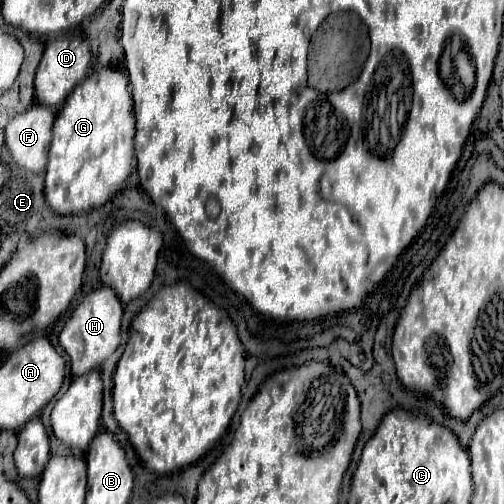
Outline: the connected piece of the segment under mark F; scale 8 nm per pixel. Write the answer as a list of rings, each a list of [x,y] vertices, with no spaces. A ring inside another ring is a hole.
[[[33,102],[25,112],[13,116],[5,128],[5,144],[13,160],[33,174],[45,170],[53,120],[51,108]]]

